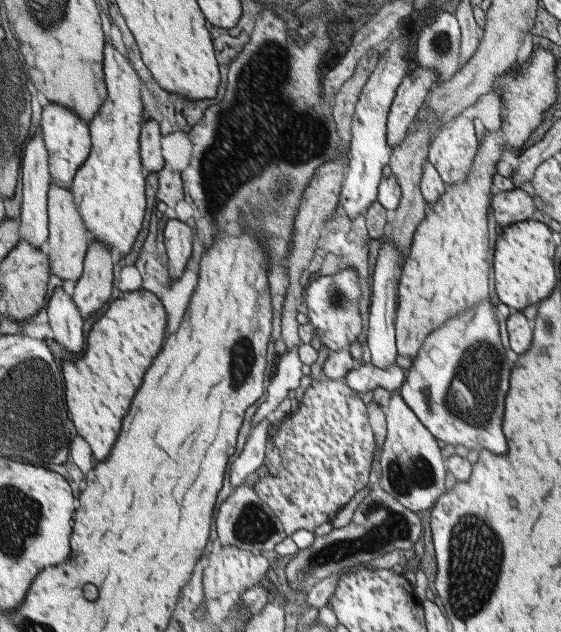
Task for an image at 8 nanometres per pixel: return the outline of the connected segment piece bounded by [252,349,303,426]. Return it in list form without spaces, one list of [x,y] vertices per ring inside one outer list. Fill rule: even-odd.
[[[288,349],[281,356],[278,372],[272,380],[272,385],[268,387],[267,401],[261,405],[253,417],[252,426],[262,424],[267,418],[274,418],[274,412],[284,404],[288,392],[300,386],[303,376],[302,365],[303,362],[299,359],[297,349]]]

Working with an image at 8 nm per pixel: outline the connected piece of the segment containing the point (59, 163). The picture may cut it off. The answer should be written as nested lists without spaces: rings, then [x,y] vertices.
[[[51,103],[43,110],[38,110],[39,128],[43,128],[48,148],[50,149],[50,162],[53,174],[53,182],[57,185],[72,189],[79,170],[91,158],[93,141],[91,122],[80,118],[74,109],[60,103]]]

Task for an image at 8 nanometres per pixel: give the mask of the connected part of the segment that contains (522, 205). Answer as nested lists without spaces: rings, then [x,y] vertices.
[[[516,188],[496,194],[492,208],[498,228],[531,219],[537,210],[532,196]]]

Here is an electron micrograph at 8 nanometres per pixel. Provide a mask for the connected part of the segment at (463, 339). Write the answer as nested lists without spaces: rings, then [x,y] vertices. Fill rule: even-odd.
[[[479,302],[474,309],[448,319],[440,329],[428,335],[418,357],[412,359],[413,365],[399,394],[437,440],[454,447],[462,444],[467,449],[504,454],[508,452],[508,446],[502,434],[502,414],[508,392],[510,360],[500,342],[496,310],[494,302]],[[452,380],[452,392],[460,402],[462,420],[452,416],[444,406]]]

